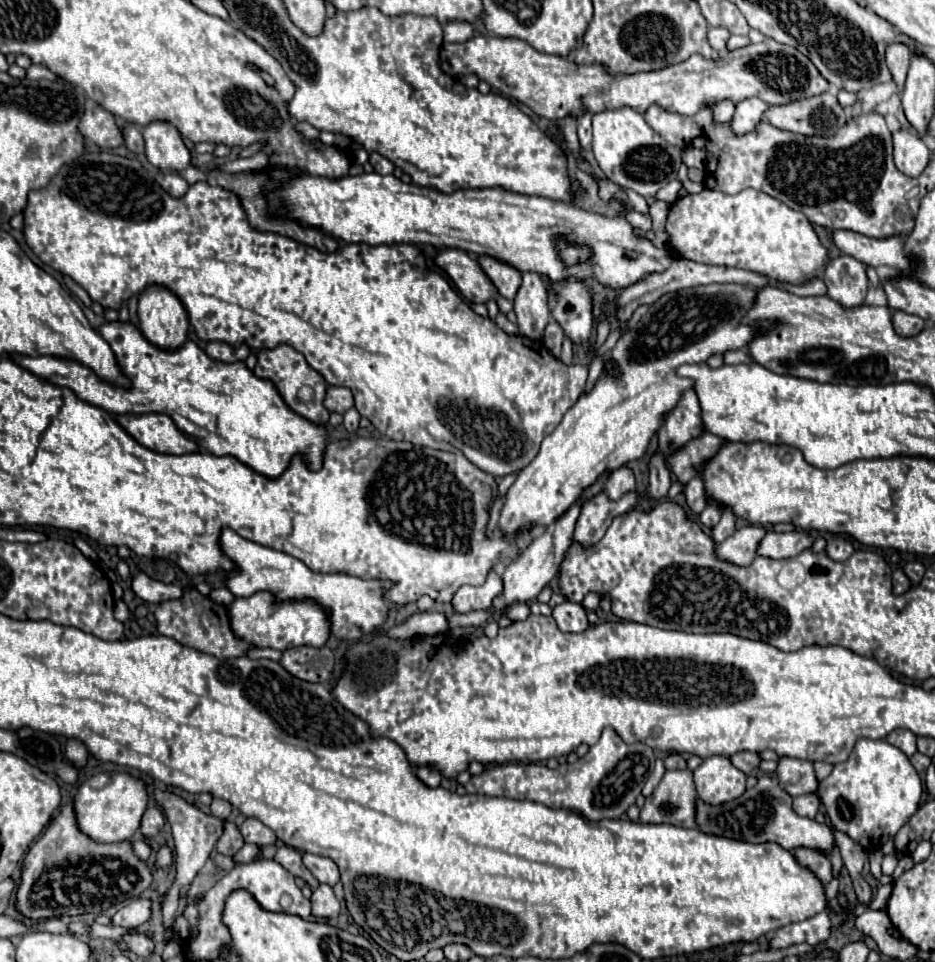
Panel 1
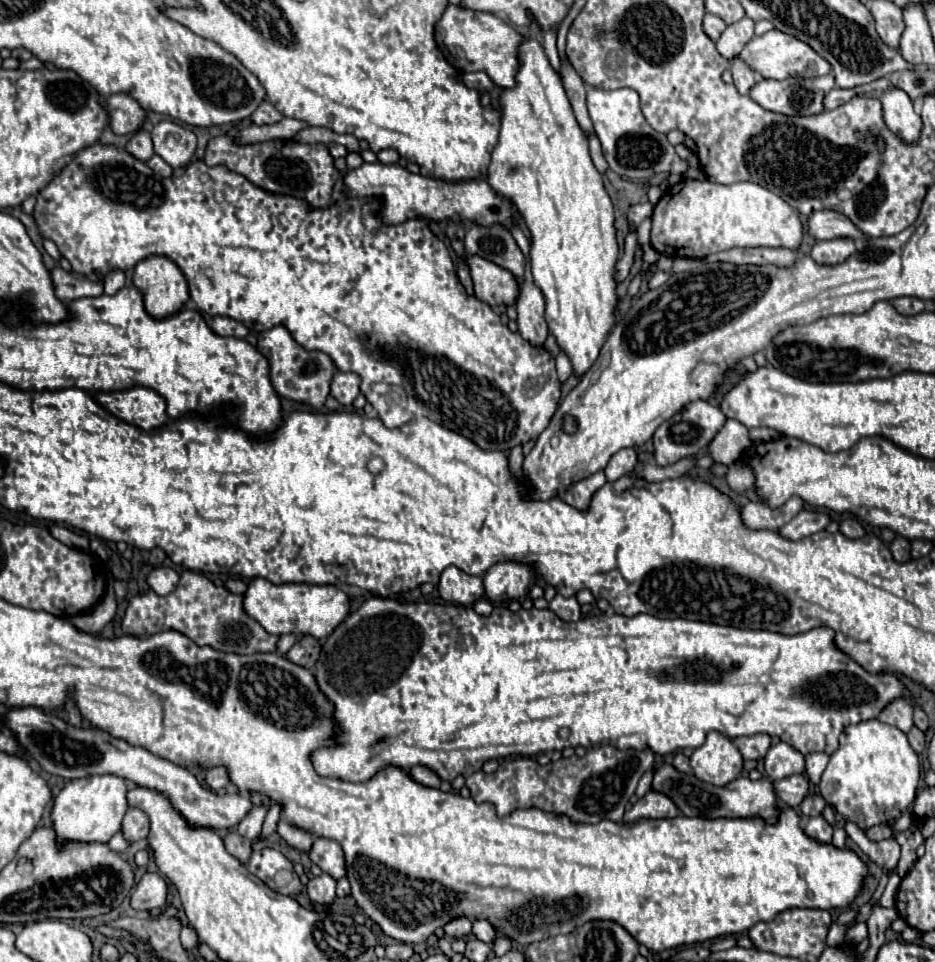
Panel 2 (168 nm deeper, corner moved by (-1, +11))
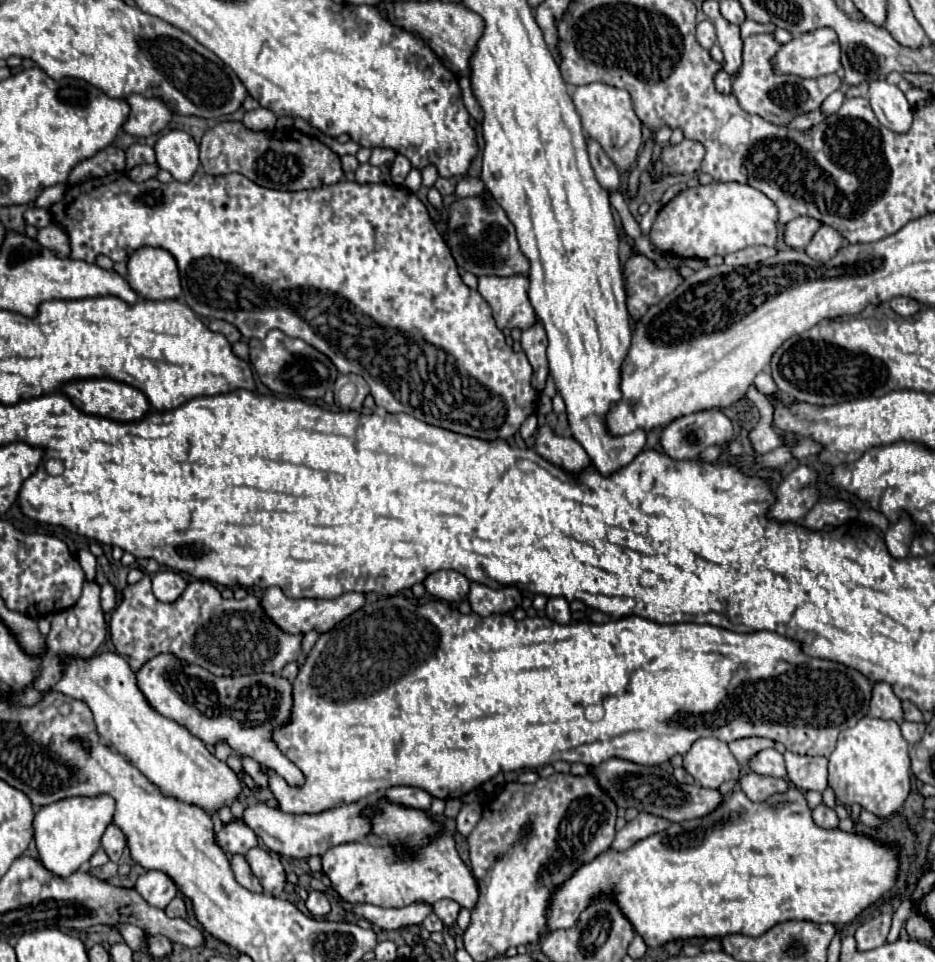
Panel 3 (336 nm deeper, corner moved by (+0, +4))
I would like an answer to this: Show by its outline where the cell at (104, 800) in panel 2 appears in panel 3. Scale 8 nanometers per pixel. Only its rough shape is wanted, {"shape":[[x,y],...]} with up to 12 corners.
{"shape":[[70,797],[32,821],[40,863],[84,867],[112,823],[114,801]]}

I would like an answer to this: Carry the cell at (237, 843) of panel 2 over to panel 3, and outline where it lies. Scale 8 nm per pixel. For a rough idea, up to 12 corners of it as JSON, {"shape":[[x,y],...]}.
{"shape":[[244,855],[232,857],[236,881],[248,891],[262,893],[262,885],[252,875]]}

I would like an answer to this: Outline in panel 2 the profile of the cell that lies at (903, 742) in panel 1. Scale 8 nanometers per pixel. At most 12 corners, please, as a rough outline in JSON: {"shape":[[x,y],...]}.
{"shape":[[907,698],[891,702],[879,716],[881,722],[909,732],[913,704]]}

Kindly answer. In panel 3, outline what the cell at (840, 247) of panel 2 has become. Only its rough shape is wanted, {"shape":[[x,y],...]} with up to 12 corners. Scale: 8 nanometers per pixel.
{"shape":[[820,225],[806,253],[816,261],[832,259],[842,235]]}

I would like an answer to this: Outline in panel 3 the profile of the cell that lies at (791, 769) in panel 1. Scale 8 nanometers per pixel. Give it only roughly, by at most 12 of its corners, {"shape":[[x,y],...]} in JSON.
{"shape":[[762,749],[748,761],[750,771],[786,777],[784,757]]}

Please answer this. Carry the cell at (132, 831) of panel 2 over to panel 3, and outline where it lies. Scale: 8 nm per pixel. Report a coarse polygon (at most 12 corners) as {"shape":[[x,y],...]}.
{"shape":[[108,825],[100,847],[116,863],[126,847],[122,831]]}

